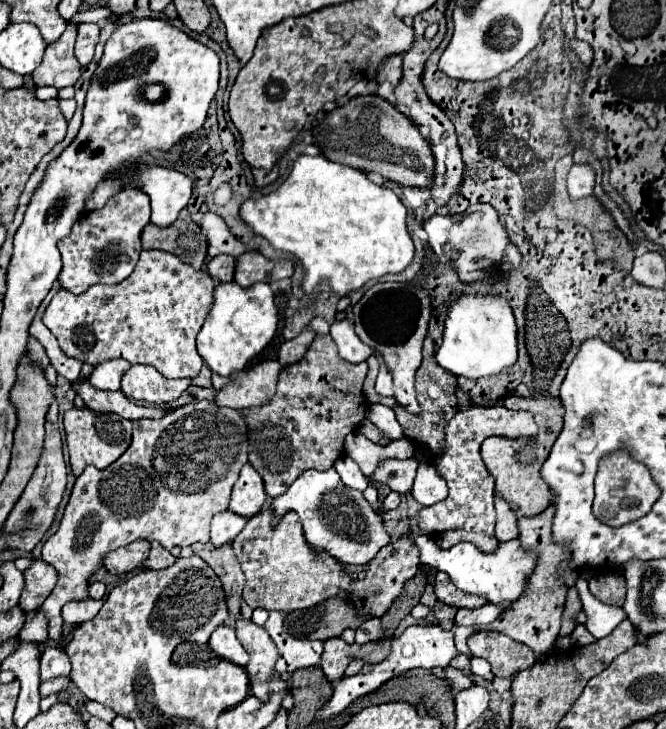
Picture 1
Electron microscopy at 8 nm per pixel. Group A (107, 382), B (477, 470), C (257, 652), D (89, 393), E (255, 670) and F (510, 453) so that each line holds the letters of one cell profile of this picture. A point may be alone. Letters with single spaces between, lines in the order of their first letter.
A
B
C E
D
F

